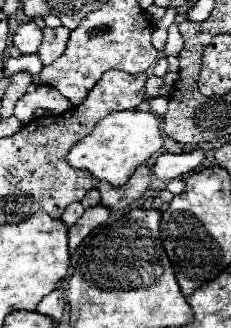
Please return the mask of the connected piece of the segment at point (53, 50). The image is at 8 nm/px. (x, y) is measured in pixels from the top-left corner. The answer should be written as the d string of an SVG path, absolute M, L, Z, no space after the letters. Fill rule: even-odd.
M36 17L33 21L42 28L44 32L44 40L42 40L42 46L38 50L38 56L42 58L44 64L52 64L58 56L64 54L64 48L68 44L68 36L70 36L70 28L46 28L43 18Z

